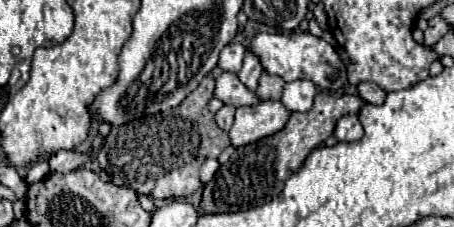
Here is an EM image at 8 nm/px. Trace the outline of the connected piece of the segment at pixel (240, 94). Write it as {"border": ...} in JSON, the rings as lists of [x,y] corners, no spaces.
{"border":[[[223,72],[219,78],[215,78],[213,96],[219,98],[223,104],[231,106],[249,106],[259,102],[259,98],[253,92],[249,92],[233,72]]]}

